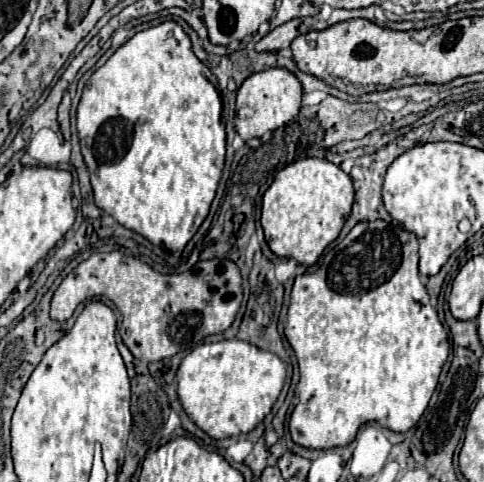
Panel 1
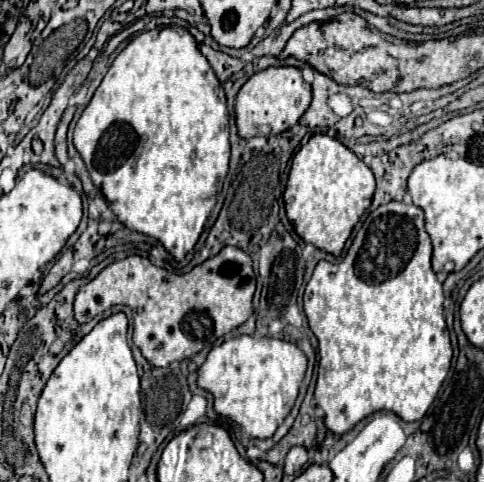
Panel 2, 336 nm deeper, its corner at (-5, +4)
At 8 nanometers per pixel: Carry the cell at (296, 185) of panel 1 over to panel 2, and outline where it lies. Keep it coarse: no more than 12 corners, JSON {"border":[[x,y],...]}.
{"border":[[338,139],[292,159],[286,215],[338,257],[370,207],[374,175]]}

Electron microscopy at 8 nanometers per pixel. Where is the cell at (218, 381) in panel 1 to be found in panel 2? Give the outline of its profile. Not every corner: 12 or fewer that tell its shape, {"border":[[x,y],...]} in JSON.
{"border":[[292,343],[214,345],[198,387],[250,437],[272,437],[306,371]]}

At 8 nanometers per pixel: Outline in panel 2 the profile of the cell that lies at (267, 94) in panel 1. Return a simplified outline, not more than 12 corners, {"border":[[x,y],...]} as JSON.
{"border":[[268,67],[238,91],[244,139],[296,125],[312,99],[298,67]]}

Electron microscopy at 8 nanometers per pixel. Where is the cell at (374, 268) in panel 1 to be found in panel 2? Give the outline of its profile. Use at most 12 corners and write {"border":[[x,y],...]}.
{"border":[[370,211],[304,291],[334,435],[452,363],[424,213]]}

